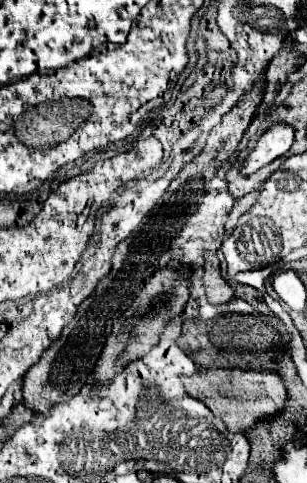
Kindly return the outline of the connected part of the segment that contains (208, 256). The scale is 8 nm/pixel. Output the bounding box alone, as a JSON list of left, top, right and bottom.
[204,251,234,305]

